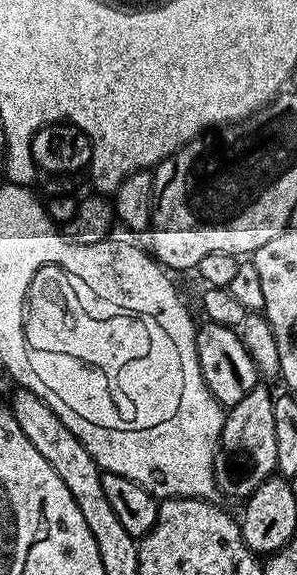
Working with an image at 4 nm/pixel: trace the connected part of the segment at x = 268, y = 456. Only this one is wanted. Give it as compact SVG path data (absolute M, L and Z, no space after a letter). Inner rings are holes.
M260 384L241 404L230 407L223 420L219 449L215 456L215 489L220 495L246 500L277 470L277 428L273 428L273 394Z

